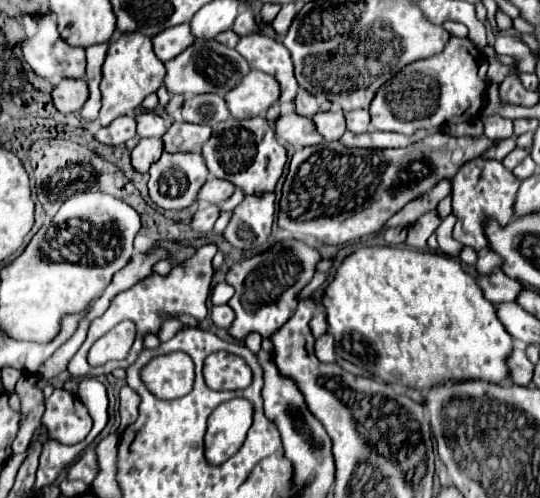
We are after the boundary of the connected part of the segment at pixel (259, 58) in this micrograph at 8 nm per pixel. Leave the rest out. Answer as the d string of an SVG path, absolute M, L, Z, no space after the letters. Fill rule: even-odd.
M251 33L243 35L241 41L235 47L253 69L271 73L281 83L281 103L293 103L295 91L297 91L297 79L293 75L293 63L289 57L289 51L283 47L283 43L261 35Z

